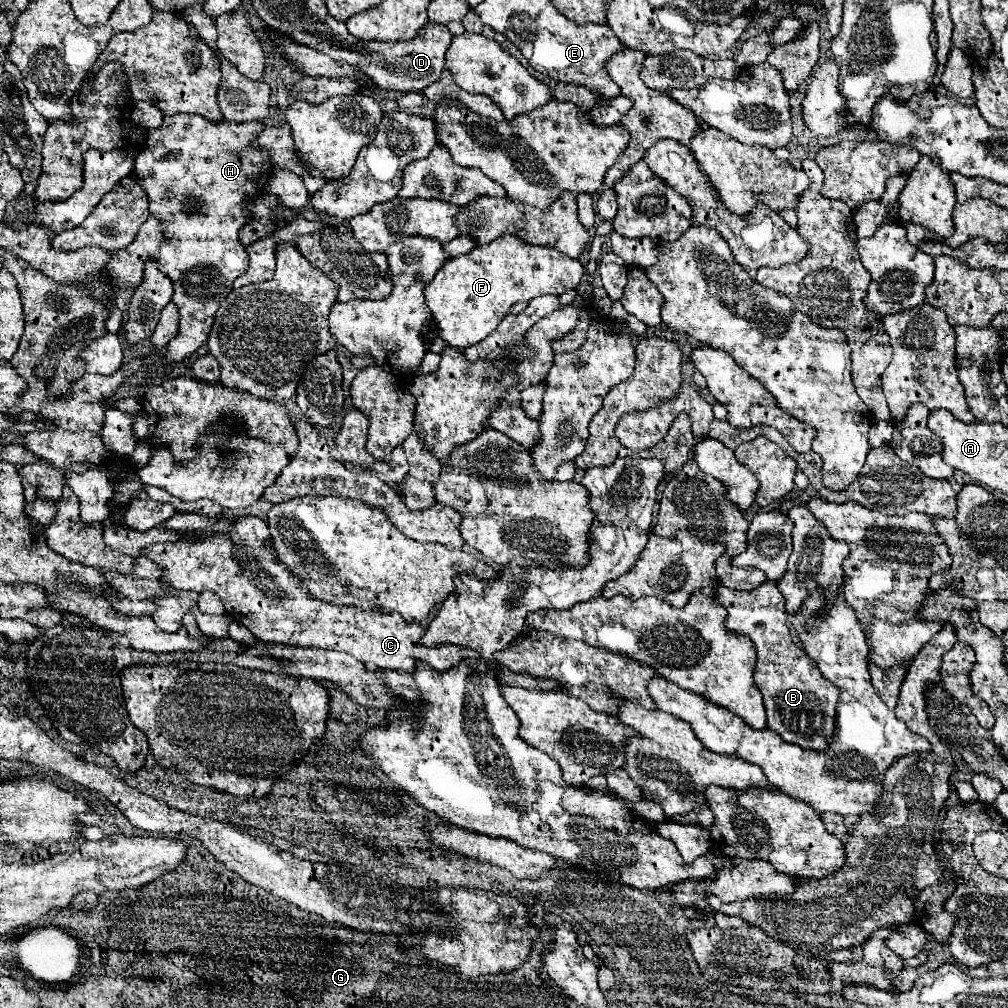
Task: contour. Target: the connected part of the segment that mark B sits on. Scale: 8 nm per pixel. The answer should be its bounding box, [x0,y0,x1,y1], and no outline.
[714,580,838,750]

